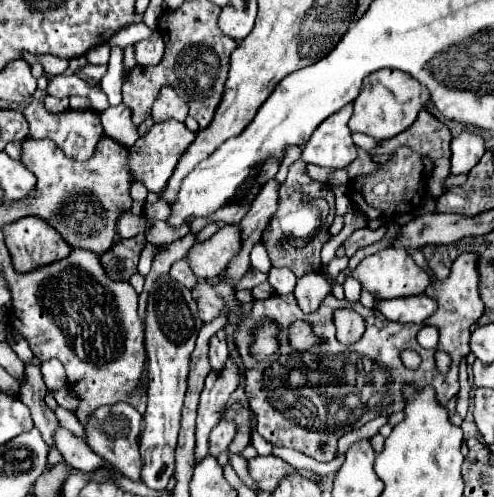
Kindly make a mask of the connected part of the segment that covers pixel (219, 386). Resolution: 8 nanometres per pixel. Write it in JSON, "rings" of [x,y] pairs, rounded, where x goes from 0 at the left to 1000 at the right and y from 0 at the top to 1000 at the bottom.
{"rings":[[[470,724],[457,728],[457,740],[445,753],[425,748],[417,757],[417,773],[401,813],[401,841],[397,841],[397,909],[393,909],[397,930],[393,934],[401,934],[421,913],[421,873],[445,849],[462,797],[482,777],[482,757],[486,757],[486,740],[474,736]]]}

